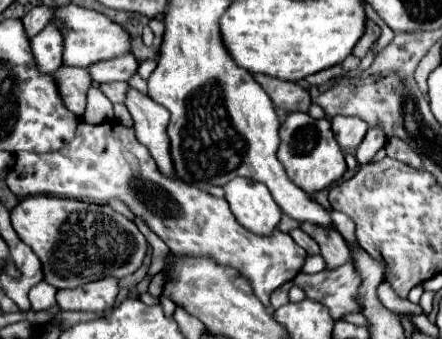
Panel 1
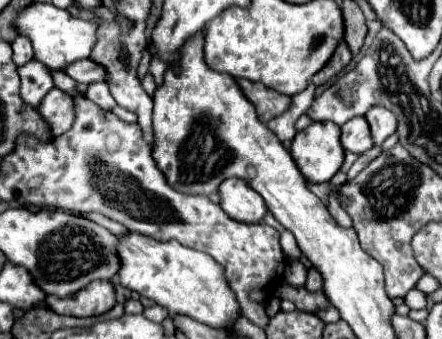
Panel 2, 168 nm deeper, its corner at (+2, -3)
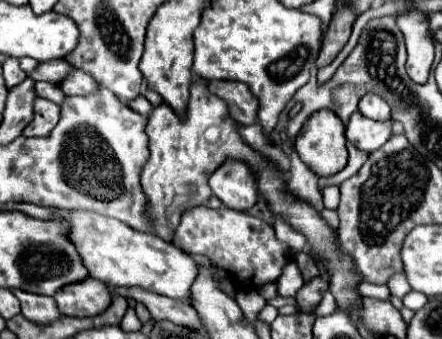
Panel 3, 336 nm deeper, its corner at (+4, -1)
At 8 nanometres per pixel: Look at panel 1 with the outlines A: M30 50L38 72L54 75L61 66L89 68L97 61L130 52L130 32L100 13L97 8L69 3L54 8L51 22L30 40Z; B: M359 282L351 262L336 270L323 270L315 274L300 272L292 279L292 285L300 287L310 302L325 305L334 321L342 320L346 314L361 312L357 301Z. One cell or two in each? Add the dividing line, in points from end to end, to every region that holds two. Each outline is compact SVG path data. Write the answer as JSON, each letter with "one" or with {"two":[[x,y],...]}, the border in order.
{"A":{"two":[[51,21],[57,25],[57,30],[61,36],[62,65]]},"B":"one"}

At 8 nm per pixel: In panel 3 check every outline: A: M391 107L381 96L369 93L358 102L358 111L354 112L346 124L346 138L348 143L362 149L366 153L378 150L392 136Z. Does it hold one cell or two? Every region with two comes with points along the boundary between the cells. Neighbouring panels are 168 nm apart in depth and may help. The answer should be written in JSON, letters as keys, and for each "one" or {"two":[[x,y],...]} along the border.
{"A":{"two":[[357,111],[374,120],[383,121],[391,119]]}}

